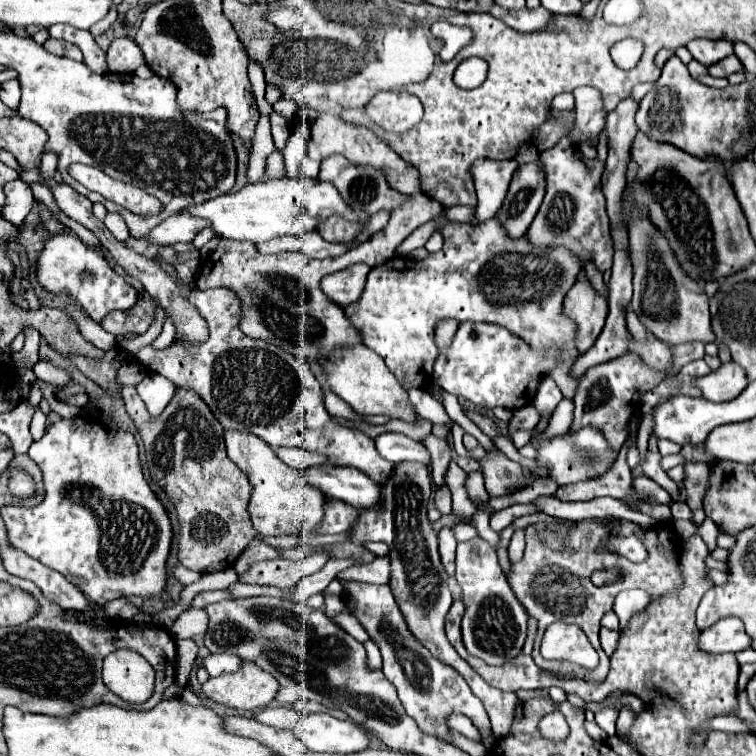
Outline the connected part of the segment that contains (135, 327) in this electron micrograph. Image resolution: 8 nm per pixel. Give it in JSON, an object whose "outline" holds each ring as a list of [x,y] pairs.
{"outline":[[[143,291],[139,295],[139,301],[129,311],[111,311],[103,321],[101,327],[109,331],[111,335],[143,335],[153,319],[155,319],[155,301]]]}

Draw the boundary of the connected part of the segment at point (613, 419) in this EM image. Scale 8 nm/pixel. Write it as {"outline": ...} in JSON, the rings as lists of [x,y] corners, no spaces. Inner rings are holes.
{"outline":[[[627,353],[619,359],[613,359],[609,363],[587,369],[587,373],[583,375],[583,379],[579,383],[577,395],[573,397],[575,419],[573,419],[571,429],[579,431],[581,427],[587,427],[587,425],[597,427],[597,429],[601,427],[605,431],[603,435],[609,439],[609,443],[615,449],[621,449],[621,445],[625,443],[625,439],[629,435],[627,427],[629,427],[635,411],[639,409],[641,397],[647,391],[651,391],[655,385],[659,385],[663,379],[665,379],[665,375],[659,375],[655,369],[647,367],[635,353]],[[609,389],[611,389],[611,393],[609,393]]]}

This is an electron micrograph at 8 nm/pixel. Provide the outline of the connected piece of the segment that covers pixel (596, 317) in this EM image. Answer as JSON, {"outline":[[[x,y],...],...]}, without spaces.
{"outline":[[[583,277],[579,279],[565,297],[563,303],[565,315],[571,317],[579,325],[579,333],[575,345],[581,353],[585,353],[601,333],[607,317],[607,299],[601,297],[591,283]]]}

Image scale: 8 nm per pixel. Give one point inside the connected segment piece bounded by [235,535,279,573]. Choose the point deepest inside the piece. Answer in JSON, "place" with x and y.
{"place":[257,551]}

